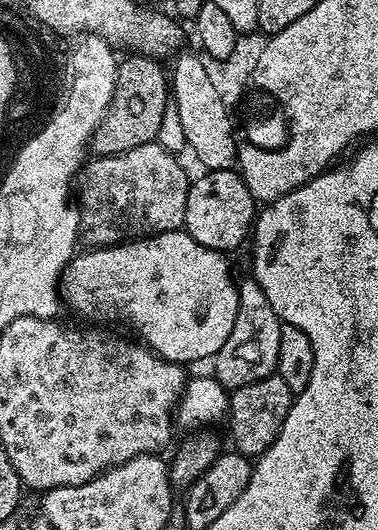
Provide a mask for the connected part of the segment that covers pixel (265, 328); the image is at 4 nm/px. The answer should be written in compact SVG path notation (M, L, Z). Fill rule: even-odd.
M248 279L245 285L243 282L239 290L238 315L234 319L234 331L230 331L230 339L222 343L214 358L214 376L229 391L246 387L246 383L254 383L276 373L278 339L282 324L274 307L270 307L270 299L266 299L262 287L256 284L255 280Z

